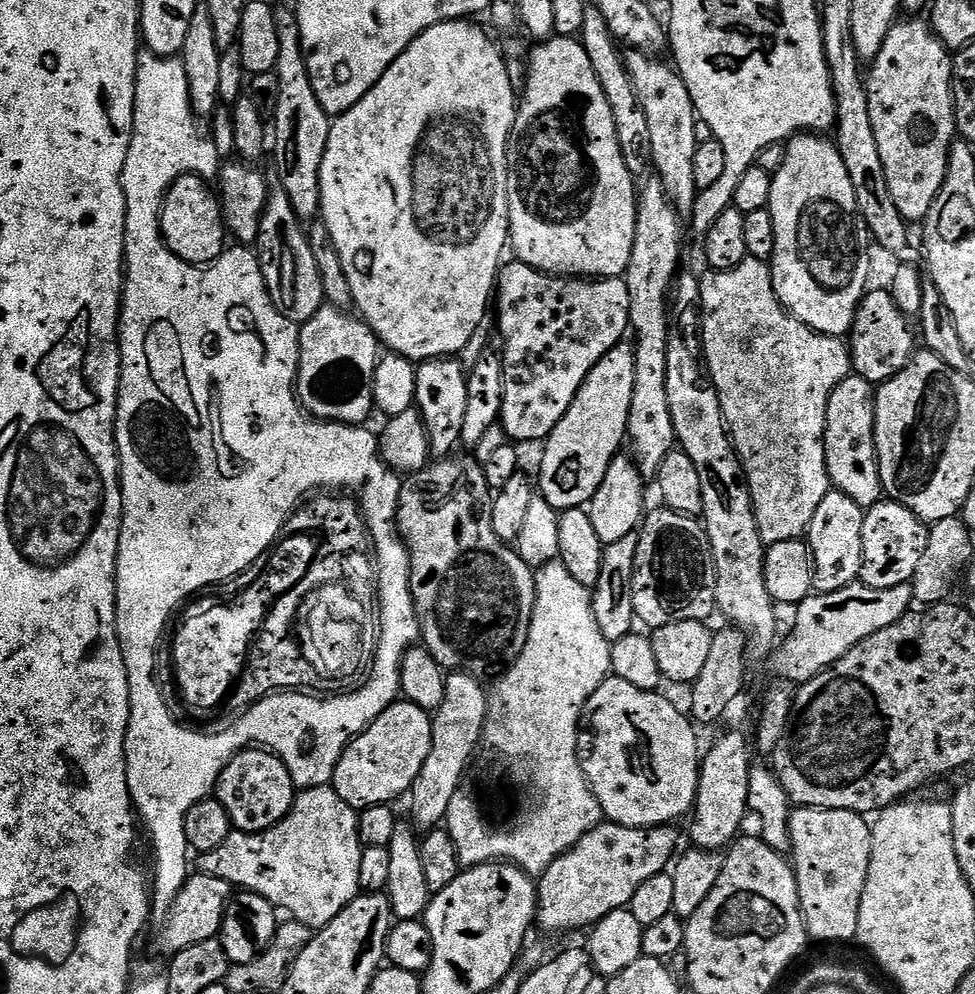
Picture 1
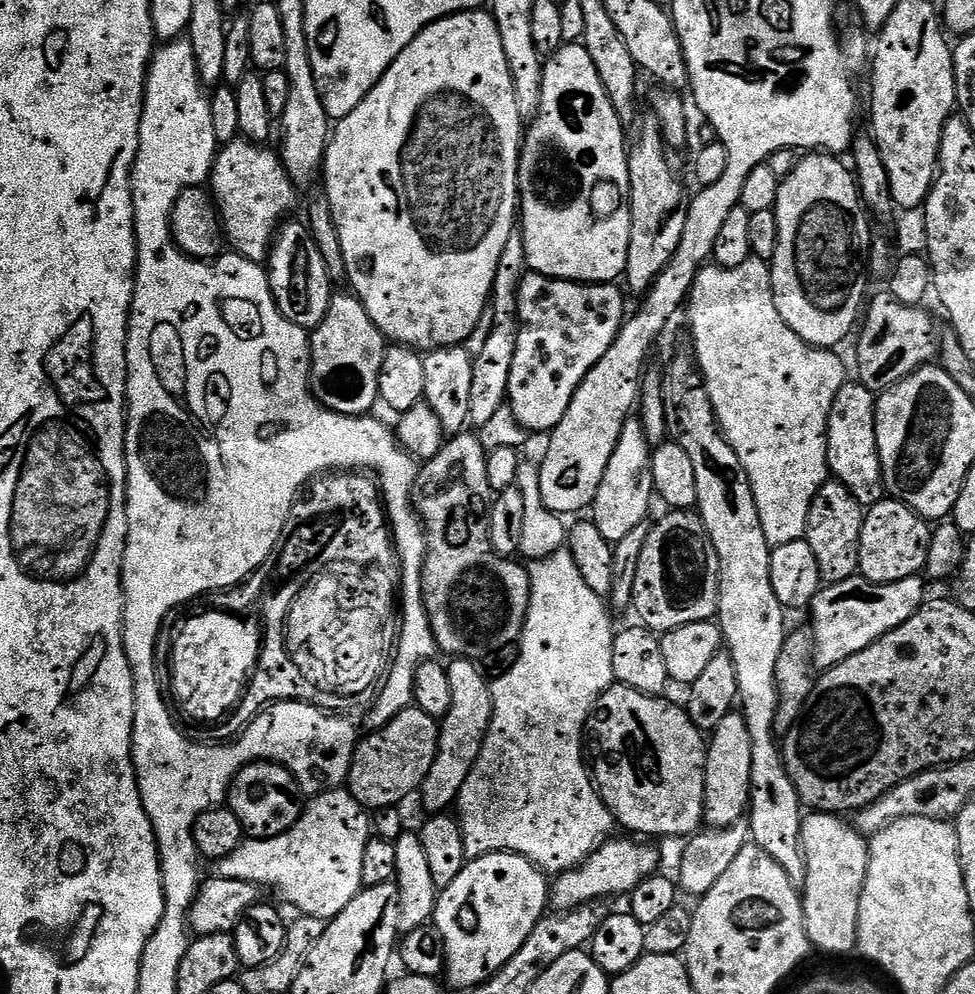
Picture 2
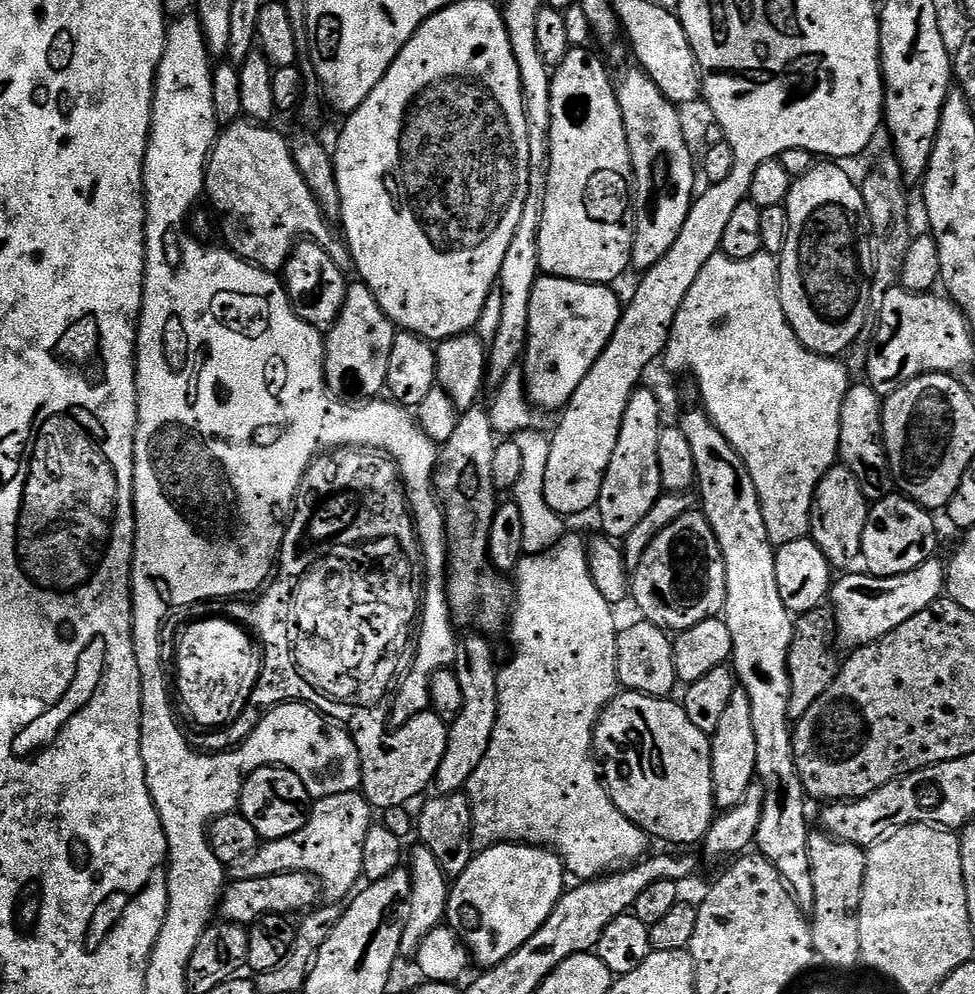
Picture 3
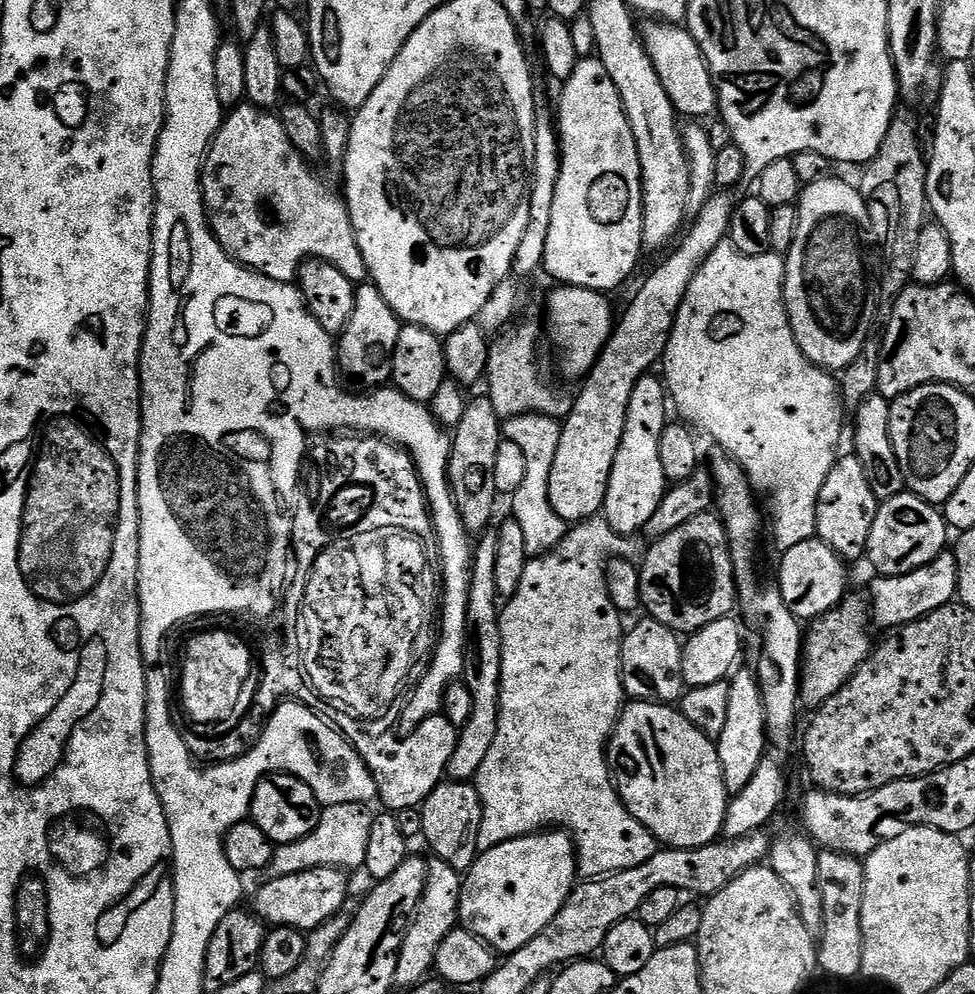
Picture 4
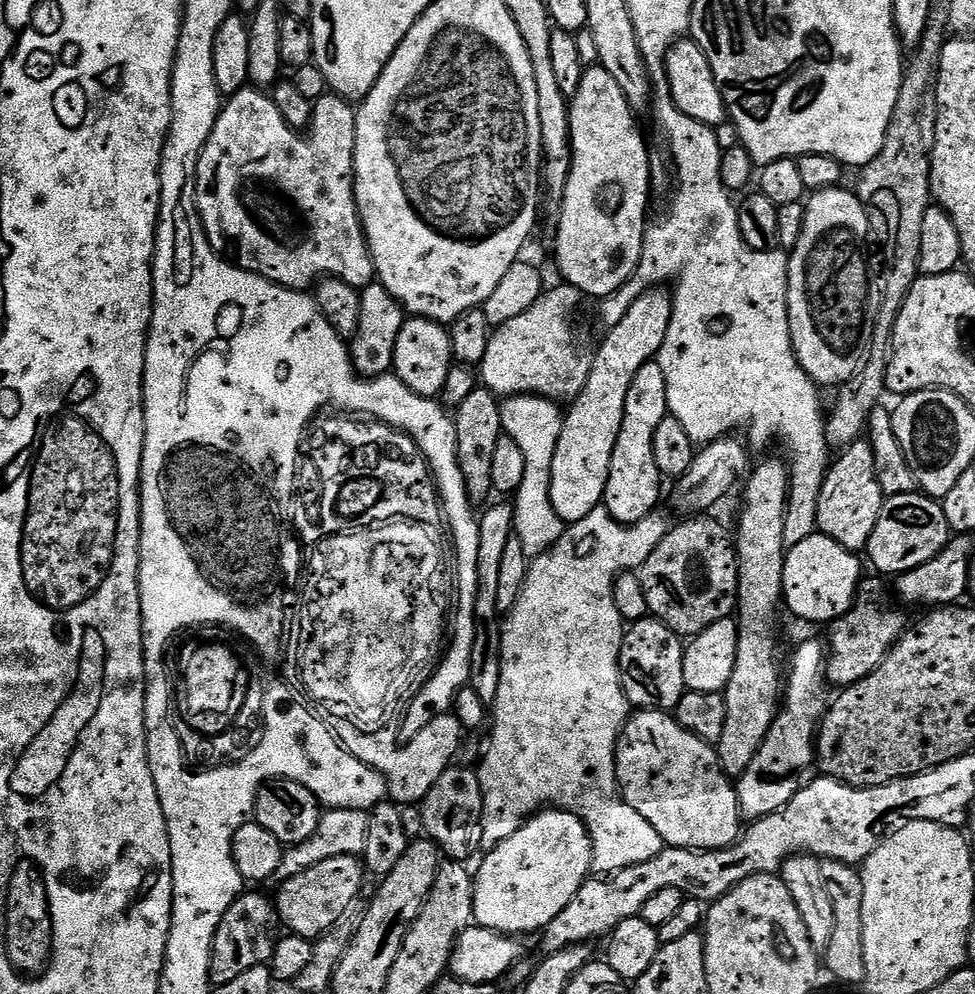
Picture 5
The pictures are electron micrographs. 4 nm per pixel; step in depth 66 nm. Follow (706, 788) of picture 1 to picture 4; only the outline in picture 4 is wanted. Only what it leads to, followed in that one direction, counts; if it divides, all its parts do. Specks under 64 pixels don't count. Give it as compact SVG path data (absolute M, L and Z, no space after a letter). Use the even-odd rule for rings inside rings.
M737 671L730 680L730 707L726 713L726 726L722 729L719 740L715 741L718 758L722 762L722 778L726 782L729 794L735 794L750 782L754 770L766 759L764 747L770 741L766 730L766 714L762 706L760 684L751 671Z

